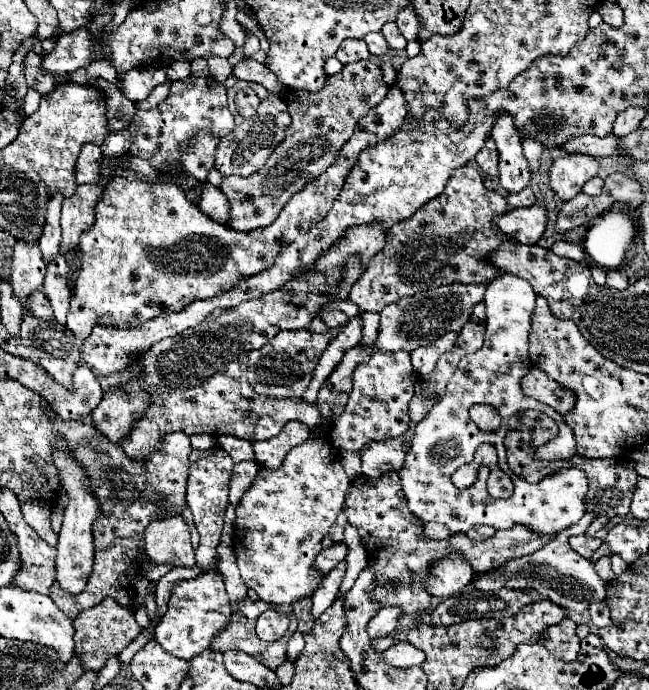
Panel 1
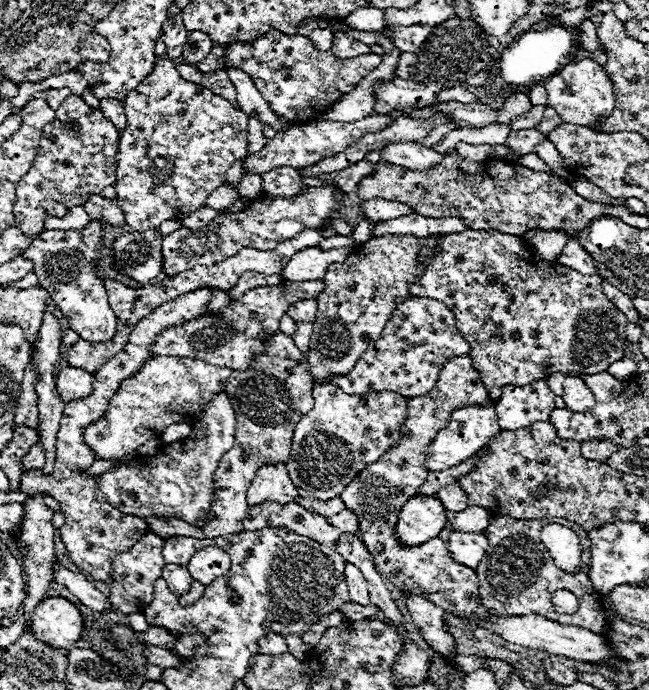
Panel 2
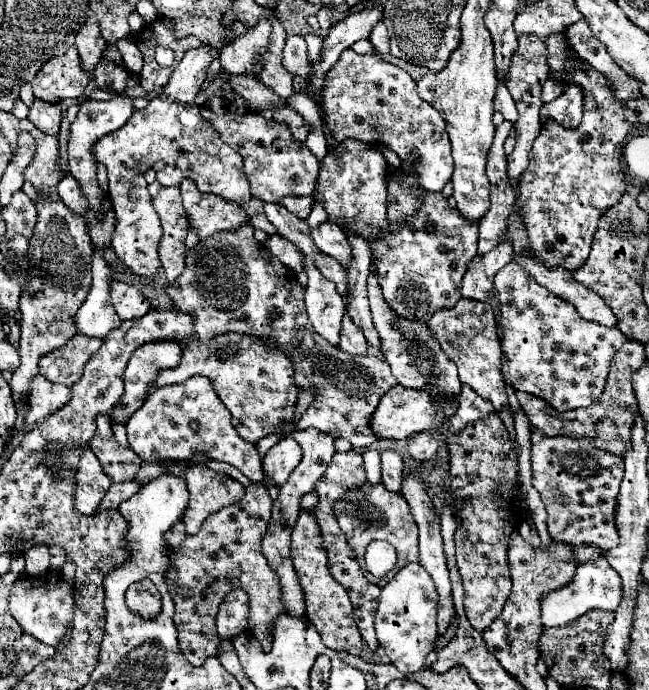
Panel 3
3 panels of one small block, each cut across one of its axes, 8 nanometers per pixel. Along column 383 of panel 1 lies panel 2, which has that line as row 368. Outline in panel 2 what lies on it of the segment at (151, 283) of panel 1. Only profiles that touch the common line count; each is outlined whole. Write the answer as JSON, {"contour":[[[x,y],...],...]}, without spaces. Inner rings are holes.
{"contour":[[[202,288],[198,292],[190,292],[186,296],[180,296],[178,300],[170,300],[162,304],[158,310],[154,310],[150,316],[142,318],[134,332],[128,338],[126,348],[116,354],[112,360],[108,360],[94,376],[92,376],[92,394],[84,400],[74,400],[64,406],[64,414],[60,420],[60,430],[56,438],[56,464],[52,474],[44,474],[42,470],[30,470],[22,474],[20,490],[26,494],[42,492],[44,496],[50,496],[58,500],[60,510],[66,518],[64,526],[58,530],[60,538],[68,550],[68,556],[72,564],[86,574],[94,582],[112,582],[112,562],[118,554],[132,548],[144,534],[148,534],[148,526],[142,518],[130,516],[124,512],[118,512],[118,508],[112,508],[106,502],[96,500],[96,476],[84,476],[80,470],[88,470],[94,464],[94,452],[90,452],[90,446],[84,442],[84,428],[98,422],[100,416],[106,414],[110,398],[120,388],[120,382],[134,376],[152,356],[150,344],[154,344],[154,338],[158,332],[164,332],[166,328],[174,324],[184,324],[192,318],[198,318],[206,314],[206,308],[212,300],[210,288]]]}

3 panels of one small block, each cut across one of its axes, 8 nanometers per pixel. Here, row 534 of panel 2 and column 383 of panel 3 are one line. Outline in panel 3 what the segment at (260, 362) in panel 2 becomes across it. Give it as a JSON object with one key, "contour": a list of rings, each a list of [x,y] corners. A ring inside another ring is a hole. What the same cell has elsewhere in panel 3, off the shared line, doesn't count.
{"contour":[[[344,140],[334,150],[330,150],[328,156],[324,158],[324,168],[320,170],[314,198],[324,204],[326,212],[328,212],[328,220],[332,220],[340,226],[346,226],[346,228],[354,230],[356,234],[362,234],[364,238],[378,236],[380,228],[388,224],[388,220],[386,220],[386,182],[384,182],[386,172],[388,172],[388,164],[378,150],[372,150],[370,144],[364,144],[358,140]]]}

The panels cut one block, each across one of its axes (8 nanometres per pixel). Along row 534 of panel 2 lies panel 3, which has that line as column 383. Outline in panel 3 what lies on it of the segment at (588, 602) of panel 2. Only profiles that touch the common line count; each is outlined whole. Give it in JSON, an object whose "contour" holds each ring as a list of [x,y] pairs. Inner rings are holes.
{"contour":[[[364,482],[360,488],[348,490],[342,498],[338,498],[334,504],[334,518],[338,518],[338,526],[350,542],[358,562],[364,562],[364,550],[372,540],[386,540],[396,548],[398,562],[394,570],[404,568],[410,562],[418,562],[418,526],[414,526],[410,508],[400,492],[388,492],[382,484]]]}

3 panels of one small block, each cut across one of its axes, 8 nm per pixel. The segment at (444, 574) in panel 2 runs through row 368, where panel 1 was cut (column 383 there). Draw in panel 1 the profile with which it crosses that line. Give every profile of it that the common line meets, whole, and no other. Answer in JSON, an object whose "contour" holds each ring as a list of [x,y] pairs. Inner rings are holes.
{"contour":[[[412,414],[410,430],[406,438],[390,438],[384,442],[368,442],[358,454],[362,460],[362,472],[370,478],[380,478],[386,472],[398,472],[404,462],[404,454],[410,448],[410,436],[414,436],[416,420],[420,420],[422,414]]]}

